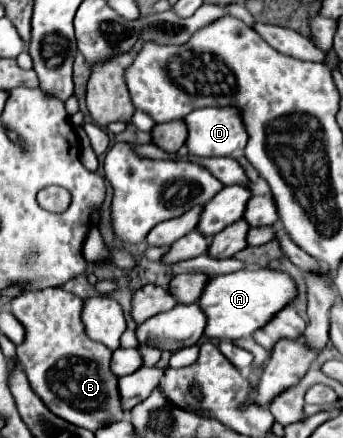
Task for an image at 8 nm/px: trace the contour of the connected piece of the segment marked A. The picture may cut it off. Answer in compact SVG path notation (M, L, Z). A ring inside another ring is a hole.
M258 267L258 269L240 269L228 275L216 275L208 281L198 301L208 317L204 335L210 339L250 337L254 331L262 329L268 321L272 321L276 313L294 303L296 297L298 297L296 283L288 273L280 269Z

